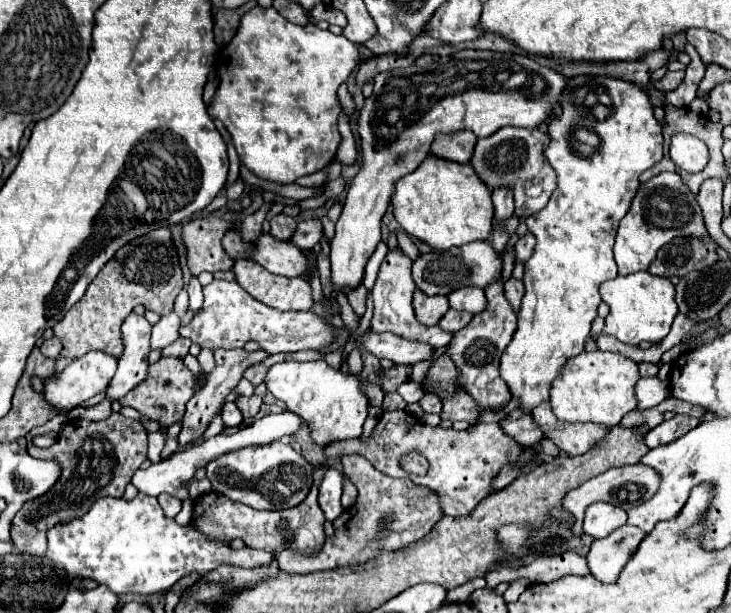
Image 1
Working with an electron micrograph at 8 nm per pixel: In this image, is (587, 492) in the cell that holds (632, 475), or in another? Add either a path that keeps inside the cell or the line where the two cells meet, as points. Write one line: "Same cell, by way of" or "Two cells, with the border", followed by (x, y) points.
Same cell, by way of (610, 481)

